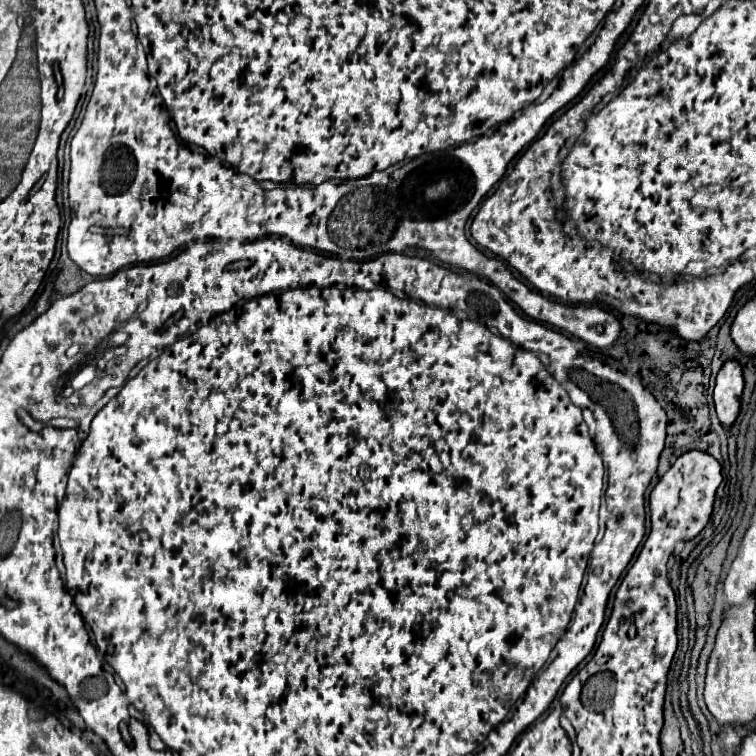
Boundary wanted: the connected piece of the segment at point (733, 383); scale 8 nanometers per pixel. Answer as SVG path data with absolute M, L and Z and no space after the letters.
M730 360L722 366L716 378L716 388L714 388L714 404L716 404L716 414L718 420L724 428L730 428L740 414L740 402L742 402L742 390L744 390L744 380L742 380L742 368L738 362Z

